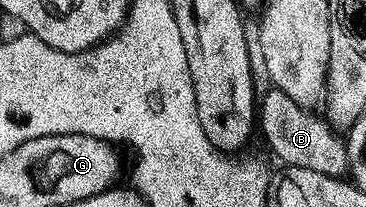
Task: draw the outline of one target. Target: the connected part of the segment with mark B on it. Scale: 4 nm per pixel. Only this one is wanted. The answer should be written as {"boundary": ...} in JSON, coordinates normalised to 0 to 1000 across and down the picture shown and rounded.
{"boundary":[[[735,430],[724,464],[708,478],[708,652],[724,667],[724,691],[770,768],[779,807],[825,807],[861,816],[861,836],[883,836],[932,855],[951,831],[954,773],[943,758],[943,671],[874,551],[806,507],[784,449]]]}

